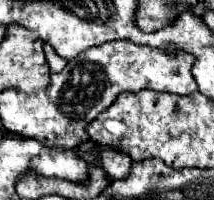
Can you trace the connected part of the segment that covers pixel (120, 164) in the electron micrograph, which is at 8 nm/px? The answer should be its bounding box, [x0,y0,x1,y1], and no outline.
[99,148,131,180]

